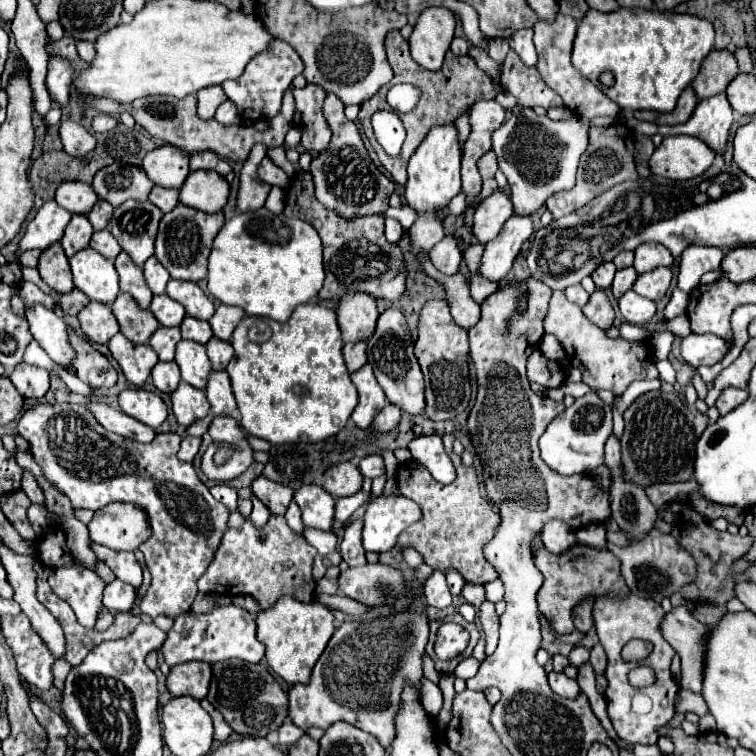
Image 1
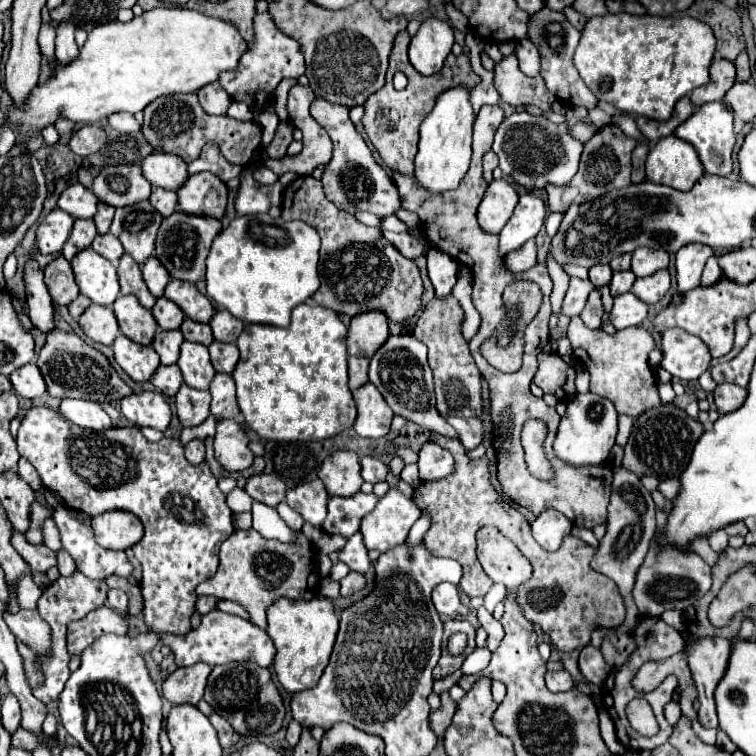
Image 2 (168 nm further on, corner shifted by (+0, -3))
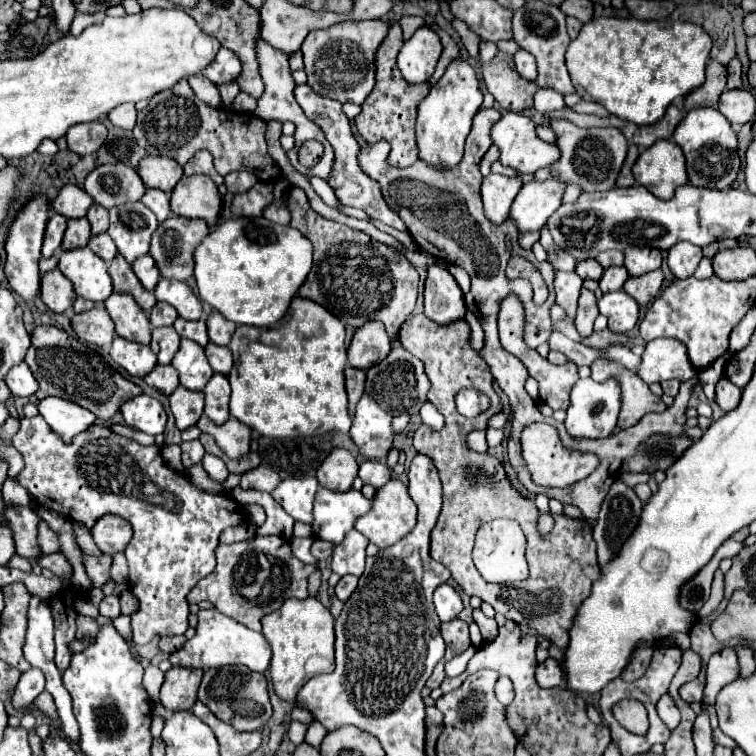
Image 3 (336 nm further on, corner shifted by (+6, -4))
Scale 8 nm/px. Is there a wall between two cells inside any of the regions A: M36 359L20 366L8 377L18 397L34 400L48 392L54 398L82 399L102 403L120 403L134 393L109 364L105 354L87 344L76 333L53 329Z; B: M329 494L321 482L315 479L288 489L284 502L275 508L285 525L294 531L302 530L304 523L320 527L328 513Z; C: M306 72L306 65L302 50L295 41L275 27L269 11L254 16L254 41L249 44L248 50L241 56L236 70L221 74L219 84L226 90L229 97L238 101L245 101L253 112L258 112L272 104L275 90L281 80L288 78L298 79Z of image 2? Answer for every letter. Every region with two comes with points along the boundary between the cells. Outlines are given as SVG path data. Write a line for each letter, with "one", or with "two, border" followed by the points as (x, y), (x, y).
A: two, border (35, 360), (41, 376), (47, 391)
B: two, border (284, 500), (295, 511), (304, 522)
C: one

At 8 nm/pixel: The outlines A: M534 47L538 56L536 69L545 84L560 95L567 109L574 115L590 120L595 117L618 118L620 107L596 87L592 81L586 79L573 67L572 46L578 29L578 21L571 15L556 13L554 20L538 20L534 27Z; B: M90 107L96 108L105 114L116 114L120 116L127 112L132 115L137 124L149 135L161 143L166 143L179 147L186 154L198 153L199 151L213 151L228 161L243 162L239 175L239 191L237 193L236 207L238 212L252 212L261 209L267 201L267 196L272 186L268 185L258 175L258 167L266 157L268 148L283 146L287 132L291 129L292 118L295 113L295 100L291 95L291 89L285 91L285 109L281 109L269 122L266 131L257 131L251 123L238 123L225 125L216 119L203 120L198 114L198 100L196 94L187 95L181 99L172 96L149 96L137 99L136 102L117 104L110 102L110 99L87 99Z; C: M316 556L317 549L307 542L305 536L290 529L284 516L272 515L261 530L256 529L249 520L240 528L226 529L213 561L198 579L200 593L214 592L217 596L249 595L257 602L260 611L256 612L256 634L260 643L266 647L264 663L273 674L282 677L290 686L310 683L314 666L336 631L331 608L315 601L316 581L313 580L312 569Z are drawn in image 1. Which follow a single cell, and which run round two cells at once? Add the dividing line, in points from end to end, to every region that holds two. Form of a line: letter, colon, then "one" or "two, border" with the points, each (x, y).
A: one
B: two, border (267, 148), (263, 142), (258, 142), (248, 152), (244, 162)
C: two, border (314, 601), (303, 602), (292, 595), (283, 594), (270, 606), (260, 610)

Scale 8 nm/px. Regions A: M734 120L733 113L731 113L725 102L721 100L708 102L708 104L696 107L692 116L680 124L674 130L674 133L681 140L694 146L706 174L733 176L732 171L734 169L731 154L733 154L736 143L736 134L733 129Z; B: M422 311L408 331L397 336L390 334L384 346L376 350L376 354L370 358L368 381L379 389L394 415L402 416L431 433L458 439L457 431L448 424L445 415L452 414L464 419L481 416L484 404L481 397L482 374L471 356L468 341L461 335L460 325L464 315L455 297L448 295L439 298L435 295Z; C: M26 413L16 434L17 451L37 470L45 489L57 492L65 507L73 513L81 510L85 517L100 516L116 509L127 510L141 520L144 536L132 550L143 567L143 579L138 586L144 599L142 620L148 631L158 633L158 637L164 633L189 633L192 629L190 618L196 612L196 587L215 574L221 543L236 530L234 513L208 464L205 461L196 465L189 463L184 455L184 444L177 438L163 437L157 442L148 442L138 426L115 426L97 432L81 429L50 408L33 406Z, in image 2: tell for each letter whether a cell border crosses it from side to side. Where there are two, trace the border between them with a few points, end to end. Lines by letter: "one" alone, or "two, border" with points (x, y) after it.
A: one
B: two, border (408, 330), (427, 349), (427, 363), (433, 379), (432, 388), (435, 408), (444, 415)
C: one

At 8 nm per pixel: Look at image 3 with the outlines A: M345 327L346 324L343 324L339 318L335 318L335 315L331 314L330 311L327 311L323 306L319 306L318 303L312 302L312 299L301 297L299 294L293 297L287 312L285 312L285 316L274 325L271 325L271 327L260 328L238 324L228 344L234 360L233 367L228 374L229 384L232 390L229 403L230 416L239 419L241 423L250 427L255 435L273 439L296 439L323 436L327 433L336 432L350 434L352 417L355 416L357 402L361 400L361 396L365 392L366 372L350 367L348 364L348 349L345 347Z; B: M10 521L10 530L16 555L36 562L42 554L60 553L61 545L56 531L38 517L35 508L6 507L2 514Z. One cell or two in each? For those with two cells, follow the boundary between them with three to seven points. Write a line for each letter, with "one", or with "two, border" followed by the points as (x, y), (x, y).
A: two, border (347, 363), (343, 369), (343, 375), (347, 396), (347, 412), (351, 417)
B: two, border (42, 520), (37, 525), (37, 542), (42, 553)

